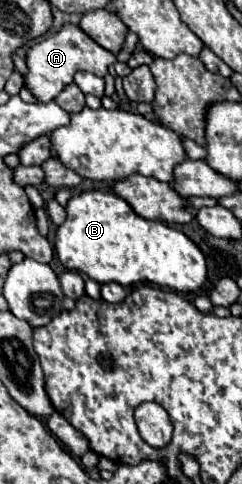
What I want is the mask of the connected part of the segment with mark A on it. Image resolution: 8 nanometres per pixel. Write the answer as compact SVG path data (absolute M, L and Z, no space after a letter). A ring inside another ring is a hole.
M65 24L57 34L47 36L45 40L41 40L39 44L35 44L29 52L27 52L27 76L25 76L25 86L29 88L29 92L41 100L41 102L51 102L67 84L73 82L73 74L77 70L85 70L85 72L95 72L97 76L105 76L109 64L117 62L115 54L97 46L79 26L73 24Z

